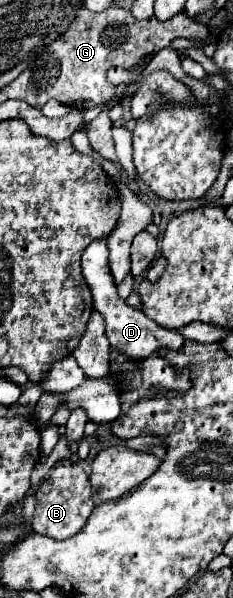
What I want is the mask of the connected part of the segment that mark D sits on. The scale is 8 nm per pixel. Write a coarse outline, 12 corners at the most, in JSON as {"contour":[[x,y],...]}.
{"contour":[[108,241],[82,255],[82,275],[118,353],[150,357],[184,343],[118,297]]}

